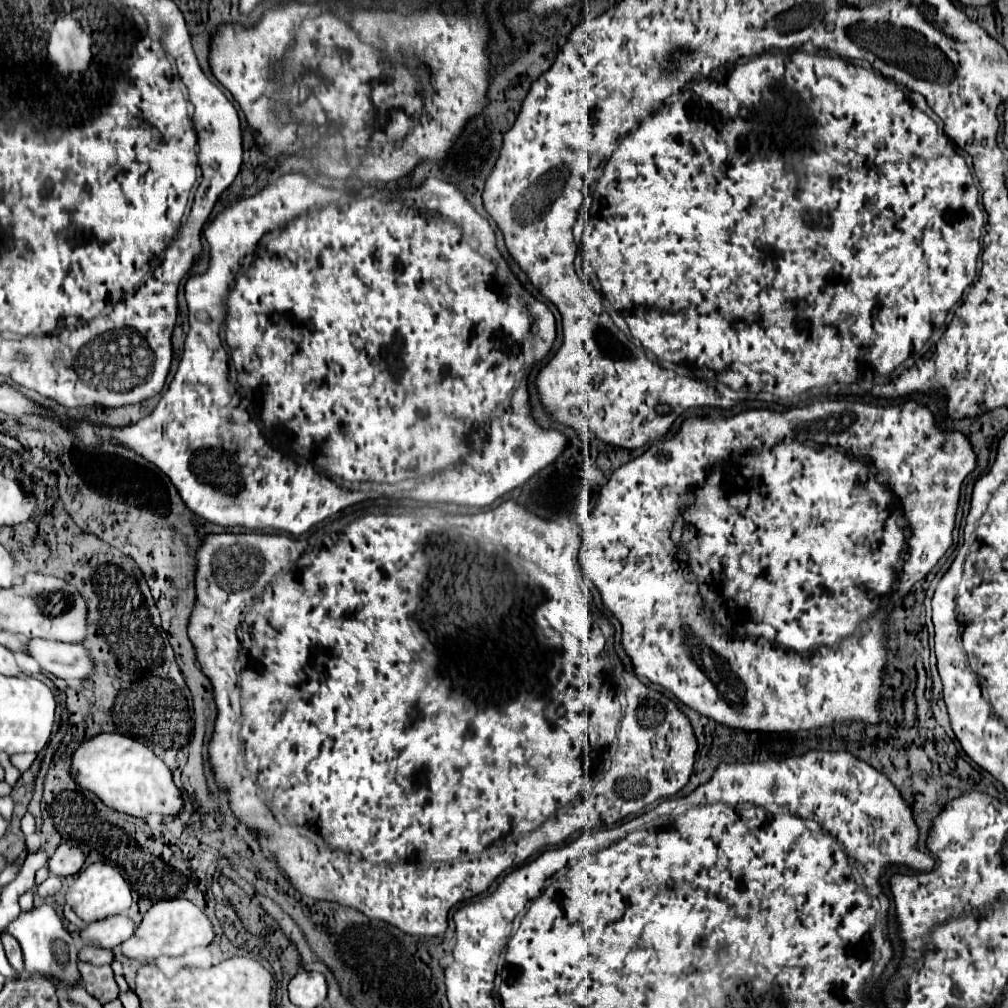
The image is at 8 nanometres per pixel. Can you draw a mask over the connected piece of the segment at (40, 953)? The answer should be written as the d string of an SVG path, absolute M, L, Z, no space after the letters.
M39 905L31 913L21 913L5 931L11 933L19 941L19 945L23 949L25 971L29 975L43 975L47 979L59 981L69 987L81 983L81 975L77 969L77 963L79 963L77 941L63 927L61 919L57 917L57 913L51 905Z

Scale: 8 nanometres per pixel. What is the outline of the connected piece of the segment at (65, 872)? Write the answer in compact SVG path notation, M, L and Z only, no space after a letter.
M63 843L51 855L49 871L51 871L51 875L57 875L57 877L69 877L81 869L83 861L85 861L85 855L81 853L81 849L77 845Z

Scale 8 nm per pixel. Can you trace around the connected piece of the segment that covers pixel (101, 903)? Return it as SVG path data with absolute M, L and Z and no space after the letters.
M93 863L85 871L81 871L75 881L69 885L65 893L65 903L73 909L73 913L85 923L93 923L117 913L123 913L131 907L131 889L117 865L110 863Z

